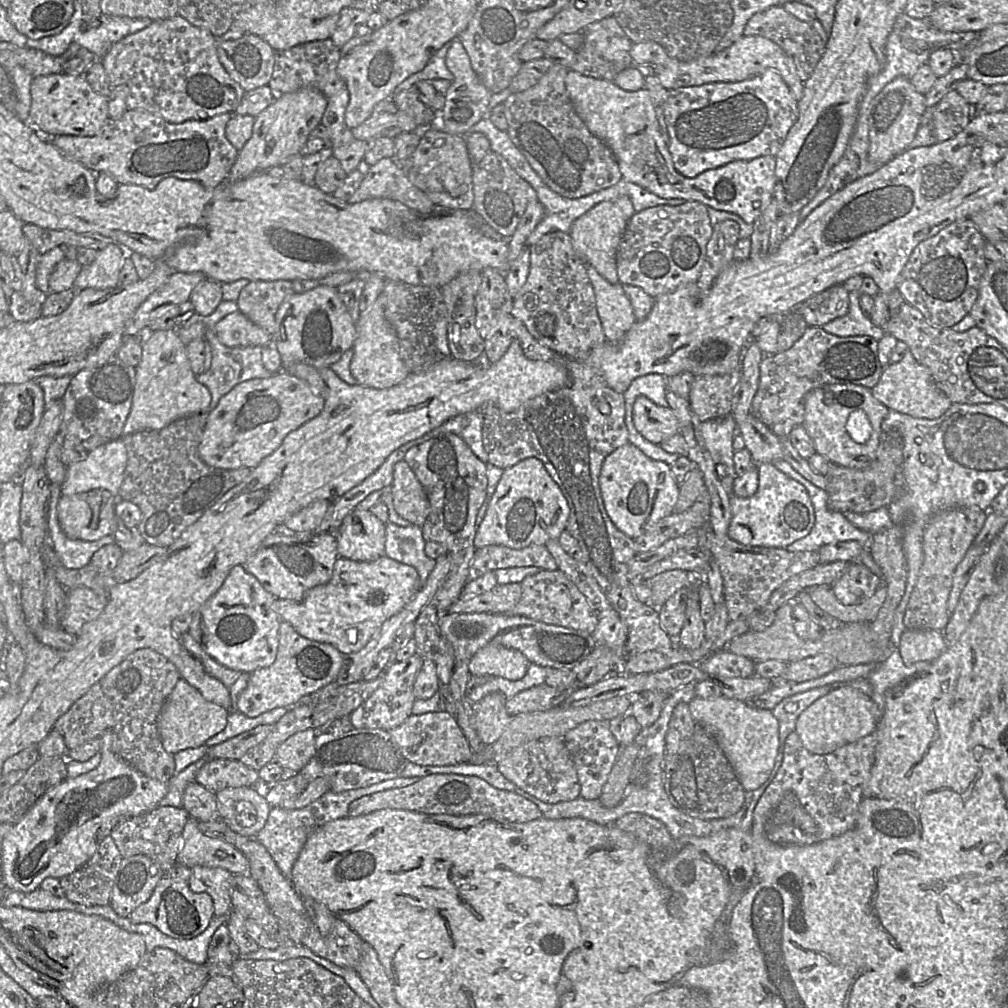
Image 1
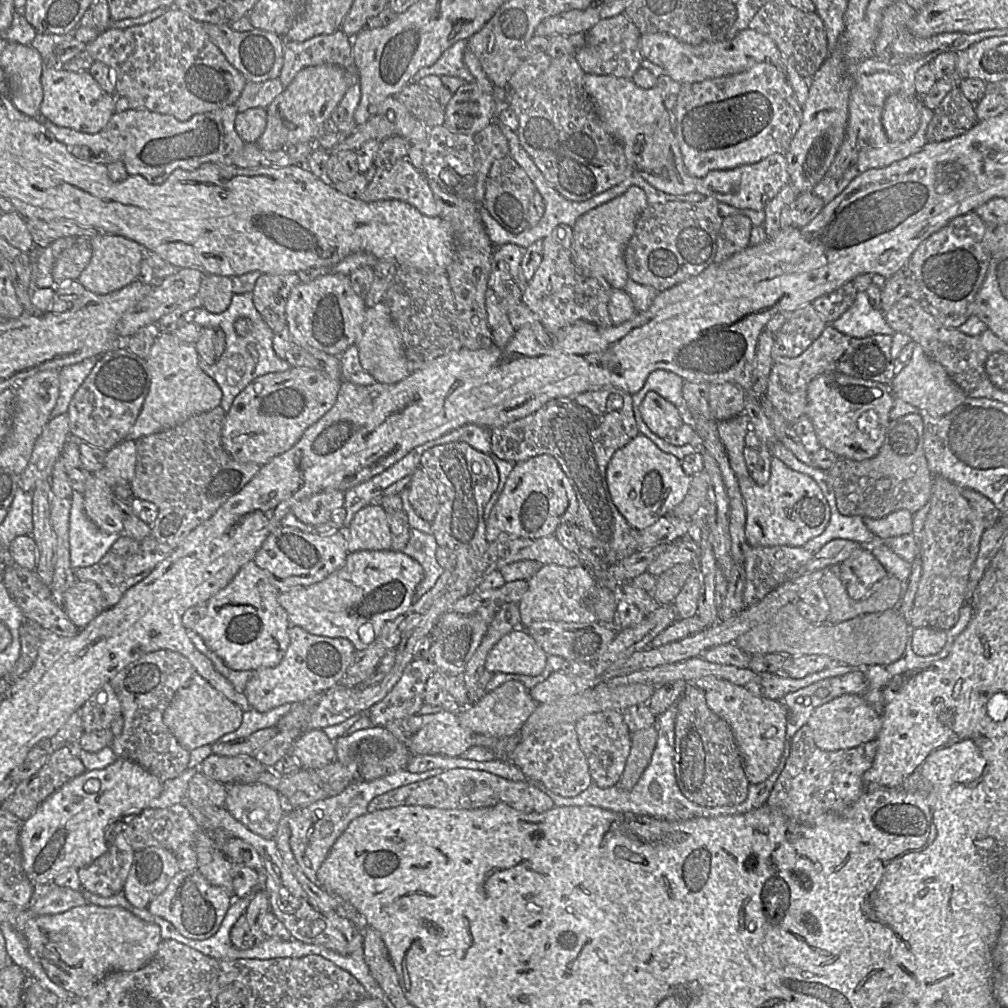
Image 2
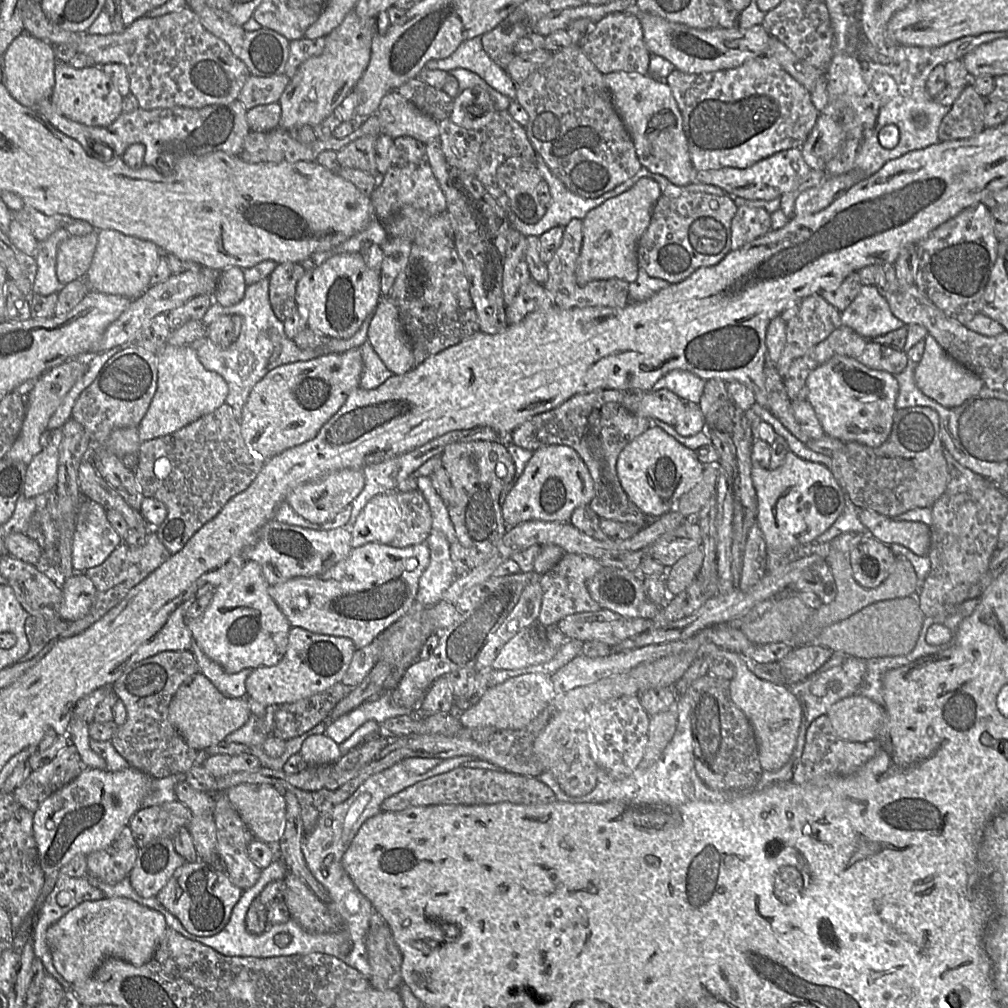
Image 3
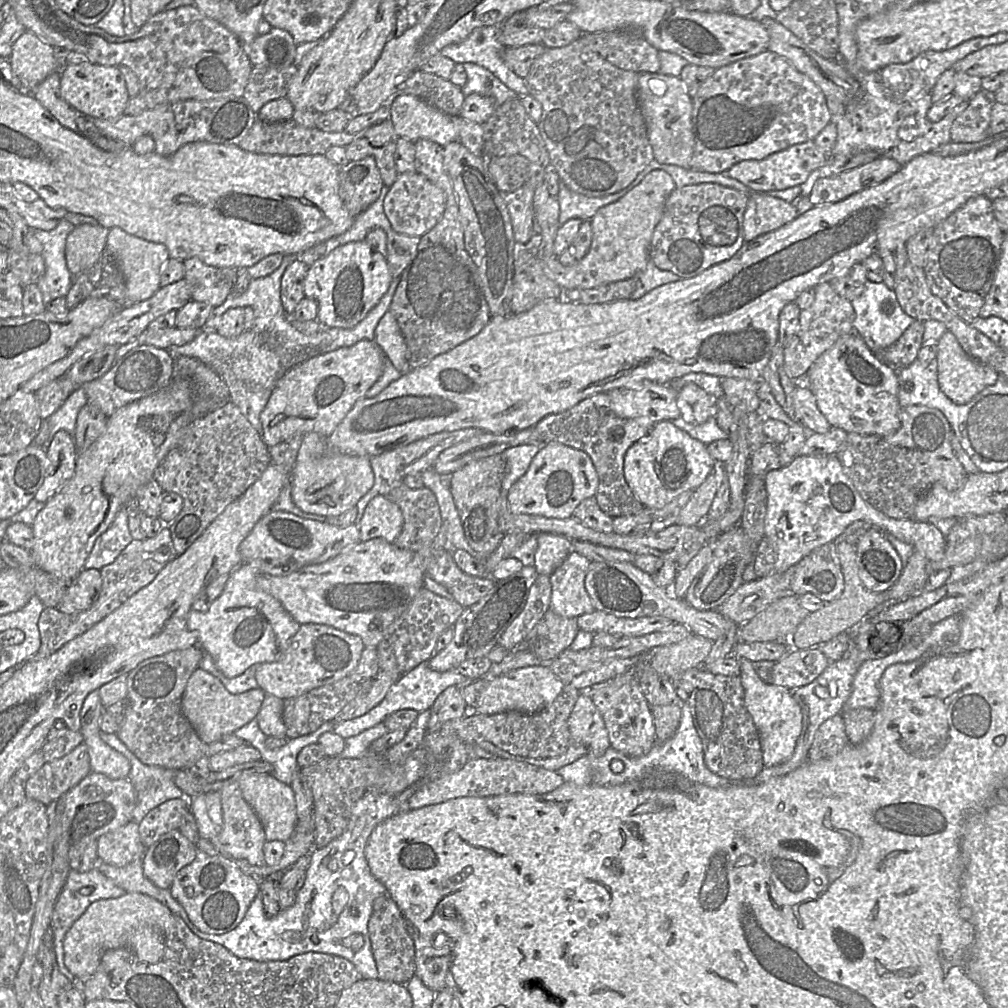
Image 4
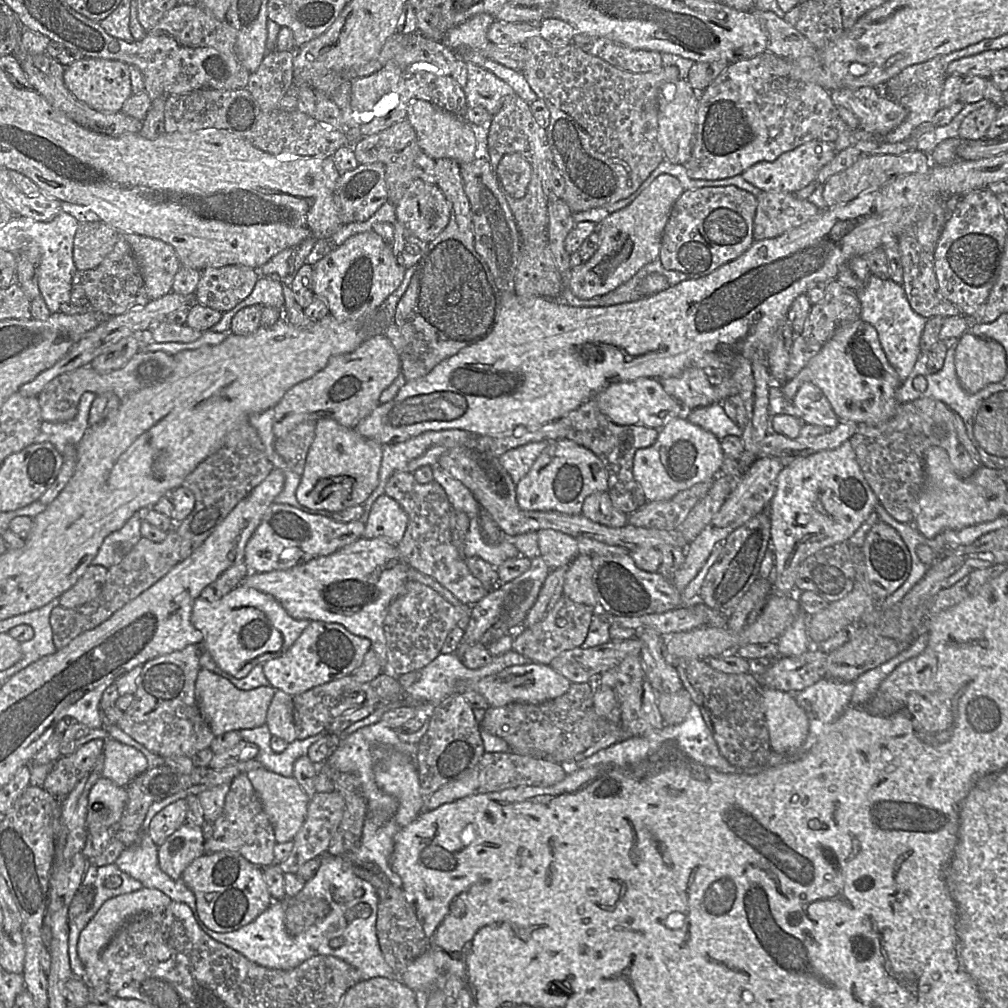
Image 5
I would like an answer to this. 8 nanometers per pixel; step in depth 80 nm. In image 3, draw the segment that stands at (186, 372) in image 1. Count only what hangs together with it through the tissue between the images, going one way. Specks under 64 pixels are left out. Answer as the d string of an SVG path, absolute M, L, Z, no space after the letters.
M164 344L157 351L157 389L142 420L137 426L142 441L167 435L205 416L225 403L228 386L217 373L201 364L190 345Z

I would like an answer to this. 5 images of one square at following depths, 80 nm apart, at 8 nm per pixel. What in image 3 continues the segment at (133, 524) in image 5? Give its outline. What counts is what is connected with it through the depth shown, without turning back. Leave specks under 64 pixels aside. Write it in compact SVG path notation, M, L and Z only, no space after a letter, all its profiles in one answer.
M84 497L73 539L72 567L75 572L102 564L123 539L106 517L106 509Z

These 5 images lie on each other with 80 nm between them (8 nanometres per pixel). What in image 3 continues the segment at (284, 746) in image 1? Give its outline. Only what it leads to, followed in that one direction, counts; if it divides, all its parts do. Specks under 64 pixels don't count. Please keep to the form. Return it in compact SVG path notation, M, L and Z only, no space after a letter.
M326 733L309 736L302 744L300 754L309 766L334 764L342 756L339 743Z

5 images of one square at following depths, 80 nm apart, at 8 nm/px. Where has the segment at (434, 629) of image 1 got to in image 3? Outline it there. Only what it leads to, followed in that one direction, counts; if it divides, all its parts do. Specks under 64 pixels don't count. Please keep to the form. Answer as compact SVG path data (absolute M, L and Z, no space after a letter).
M491 441L449 444L440 455L441 467L430 477L434 489L442 498L445 505L458 543L467 550L473 562L473 568L465 575L468 575L474 568L488 558L507 528L498 501L503 486L508 483L507 474L510 475L511 481L515 471L514 463L507 452L507 446L508 444L503 444L503 442Z

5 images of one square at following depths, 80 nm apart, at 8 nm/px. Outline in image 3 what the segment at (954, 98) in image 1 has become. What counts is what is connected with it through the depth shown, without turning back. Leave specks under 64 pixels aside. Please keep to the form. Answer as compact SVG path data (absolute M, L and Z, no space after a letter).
M971 84L963 88L939 125L939 142L967 139L981 133L986 128L986 100Z

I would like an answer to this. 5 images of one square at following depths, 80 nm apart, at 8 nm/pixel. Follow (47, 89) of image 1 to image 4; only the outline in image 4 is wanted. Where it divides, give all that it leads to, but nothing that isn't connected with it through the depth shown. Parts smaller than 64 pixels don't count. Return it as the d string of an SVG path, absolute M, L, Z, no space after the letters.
M91 62L66 65L60 70L60 96L74 109L97 119L120 117L130 99L125 79L116 66L102 66Z

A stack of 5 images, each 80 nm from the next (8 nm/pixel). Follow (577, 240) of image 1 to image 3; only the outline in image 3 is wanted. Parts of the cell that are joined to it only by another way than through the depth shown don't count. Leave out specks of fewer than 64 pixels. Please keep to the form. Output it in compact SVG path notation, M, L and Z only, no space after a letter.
M643 177L628 191L588 212L582 220L583 242L575 268L576 280L580 285L612 278L628 283L635 281L640 270L638 241L649 226L653 209L661 196L657 181Z

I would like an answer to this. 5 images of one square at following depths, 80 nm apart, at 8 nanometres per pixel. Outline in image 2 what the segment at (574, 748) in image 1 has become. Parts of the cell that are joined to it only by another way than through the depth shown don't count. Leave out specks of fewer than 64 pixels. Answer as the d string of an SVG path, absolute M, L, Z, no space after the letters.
M606 710L588 714L575 724L593 783L600 788L616 785L625 769L632 744L632 733L624 720L623 712Z

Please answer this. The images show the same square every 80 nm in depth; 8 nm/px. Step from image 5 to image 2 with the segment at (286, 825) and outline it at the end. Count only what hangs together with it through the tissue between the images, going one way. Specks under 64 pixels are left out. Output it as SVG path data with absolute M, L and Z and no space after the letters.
M233 783L227 786L224 805L237 821L265 839L275 839L285 813L281 794L259 783Z

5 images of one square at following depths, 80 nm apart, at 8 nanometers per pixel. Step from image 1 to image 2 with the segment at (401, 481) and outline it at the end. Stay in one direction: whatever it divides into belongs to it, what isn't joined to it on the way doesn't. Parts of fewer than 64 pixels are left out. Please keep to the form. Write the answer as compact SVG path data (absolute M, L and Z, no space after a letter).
M417 468L412 473L407 492L416 514L431 523L438 510L438 497L434 483L423 469Z

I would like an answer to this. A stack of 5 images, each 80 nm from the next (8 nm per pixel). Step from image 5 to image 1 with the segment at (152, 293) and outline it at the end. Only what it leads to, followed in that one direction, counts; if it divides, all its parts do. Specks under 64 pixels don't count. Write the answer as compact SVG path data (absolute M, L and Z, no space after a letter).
M114 242L98 250L93 262L82 268L75 288L105 290L119 286L120 270L128 257L129 251Z

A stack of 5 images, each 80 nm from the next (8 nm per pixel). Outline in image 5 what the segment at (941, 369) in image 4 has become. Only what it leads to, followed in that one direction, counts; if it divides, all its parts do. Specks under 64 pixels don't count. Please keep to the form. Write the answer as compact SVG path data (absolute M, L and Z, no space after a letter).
M967 332L950 345L955 354L954 365L959 383L968 394L975 394L1006 376L1006 352L995 340Z

